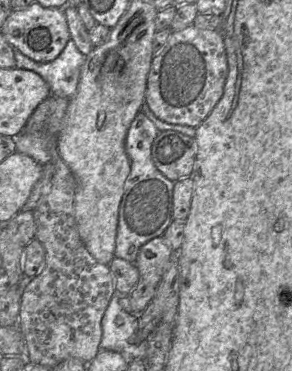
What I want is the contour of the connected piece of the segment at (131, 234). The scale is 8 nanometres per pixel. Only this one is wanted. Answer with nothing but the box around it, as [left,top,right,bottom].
[115,103,174,263]

